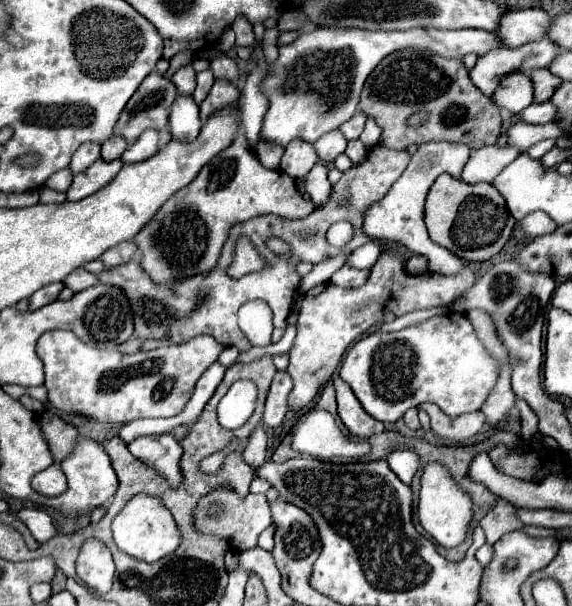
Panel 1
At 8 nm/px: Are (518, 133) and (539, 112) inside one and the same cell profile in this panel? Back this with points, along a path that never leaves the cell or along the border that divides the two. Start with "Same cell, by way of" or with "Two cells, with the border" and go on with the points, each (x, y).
Two cells, with the border (518, 118), (519, 120), (525, 121), (526, 123), (532, 125), (548, 124), (553, 122)

